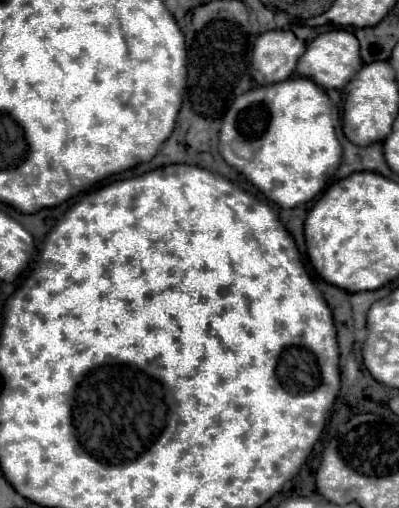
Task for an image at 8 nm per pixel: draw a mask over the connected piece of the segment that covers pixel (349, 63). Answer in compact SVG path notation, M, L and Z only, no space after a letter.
M332 30L332 32L324 32L324 34L316 36L308 44L306 52L298 60L296 70L298 70L300 76L314 80L322 88L338 88L338 90L342 90L360 68L362 68L362 58L360 58L358 38L348 30Z

